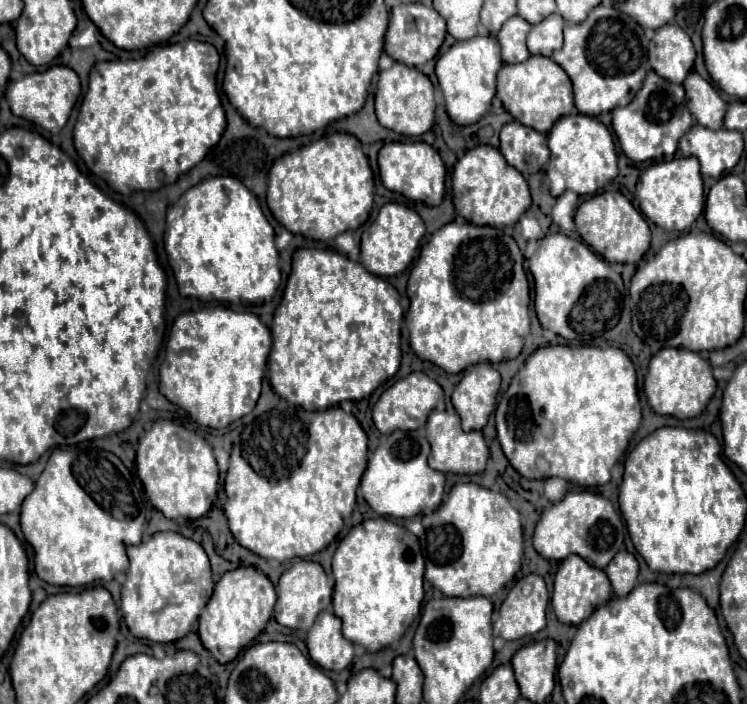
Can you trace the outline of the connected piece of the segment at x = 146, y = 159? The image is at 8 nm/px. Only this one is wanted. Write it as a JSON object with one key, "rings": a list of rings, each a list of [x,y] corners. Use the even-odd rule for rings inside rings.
{"rings":[[[182,41],[176,45],[156,47],[140,59],[96,63],[90,71],[90,85],[80,105],[74,125],[74,147],[86,167],[104,179],[116,193],[150,191],[168,185],[168,171],[174,181],[198,165],[218,143],[226,127],[224,109],[216,91],[218,51],[200,41]]]}

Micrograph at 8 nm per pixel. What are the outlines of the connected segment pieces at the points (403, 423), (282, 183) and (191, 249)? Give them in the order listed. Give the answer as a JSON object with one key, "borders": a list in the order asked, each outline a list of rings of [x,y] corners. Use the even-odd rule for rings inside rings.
{"borders":[[[[420,371],[410,373],[408,377],[396,381],[390,389],[386,389],[382,393],[382,397],[378,399],[378,403],[374,405],[374,411],[372,411],[374,425],[384,435],[390,435],[396,429],[402,429],[402,431],[420,429],[426,425],[430,411],[436,407],[440,397],[442,397],[442,387],[436,381],[432,381],[428,375],[424,375]]],[[[336,132],[322,137],[291,153],[282,155],[272,165],[268,173],[268,207],[278,223],[282,223],[288,231],[300,233],[304,237],[316,241],[330,241],[344,231],[358,229],[370,215],[374,195],[372,171],[368,165],[368,157],[362,151],[360,141],[354,135]]],[[[210,177],[188,189],[168,211],[164,247],[170,267],[178,281],[180,295],[198,297],[202,301],[226,303],[264,303],[270,301],[280,285],[278,251],[274,247],[274,229],[264,217],[256,197],[244,187],[242,181],[232,177]]]]}

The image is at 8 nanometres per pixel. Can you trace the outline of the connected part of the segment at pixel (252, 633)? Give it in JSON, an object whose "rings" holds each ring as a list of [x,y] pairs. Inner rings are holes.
{"rings":[[[238,567],[224,573],[198,619],[198,635],[202,645],[218,663],[226,665],[234,661],[238,653],[248,647],[260,631],[264,631],[266,623],[272,617],[274,603],[276,591],[264,573],[256,571],[254,567]]]}

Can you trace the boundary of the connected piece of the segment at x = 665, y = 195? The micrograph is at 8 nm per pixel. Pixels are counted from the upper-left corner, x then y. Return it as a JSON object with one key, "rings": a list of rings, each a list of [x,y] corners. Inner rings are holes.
{"rings":[[[678,157],[668,163],[650,165],[638,179],[636,199],[642,213],[666,231],[688,229],[705,207],[704,185],[696,157]]]}

